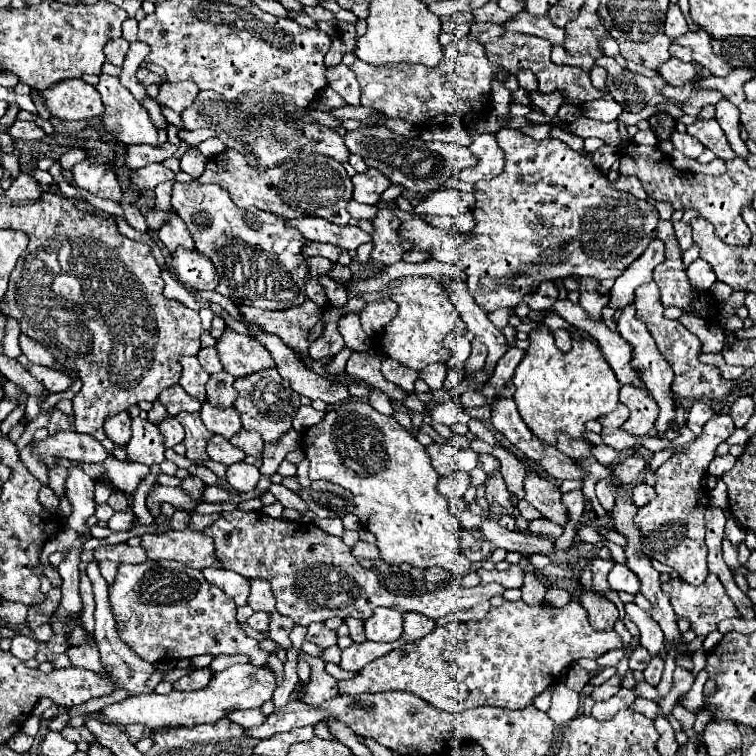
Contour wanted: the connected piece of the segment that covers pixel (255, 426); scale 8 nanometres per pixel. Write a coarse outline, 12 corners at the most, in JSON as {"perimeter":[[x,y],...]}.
{"perimeter":[[276,369],[240,377],[234,403],[246,431],[276,443],[300,395]]}

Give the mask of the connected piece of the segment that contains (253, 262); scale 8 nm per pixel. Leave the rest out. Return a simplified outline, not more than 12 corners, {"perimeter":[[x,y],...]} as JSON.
{"perimeter":[[220,185],[172,207],[236,305],[304,303],[306,239]]}

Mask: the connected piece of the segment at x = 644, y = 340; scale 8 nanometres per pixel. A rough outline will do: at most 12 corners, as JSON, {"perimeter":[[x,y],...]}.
{"perimeter":[[634,305],[618,317],[632,345],[632,365],[656,399],[656,431],[672,429],[676,415],[674,371],[660,355]]}

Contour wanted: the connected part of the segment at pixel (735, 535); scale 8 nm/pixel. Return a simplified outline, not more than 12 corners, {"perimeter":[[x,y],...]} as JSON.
{"perimeter":[[736,519],[726,521],[724,537],[732,545],[744,541],[744,529]]}

